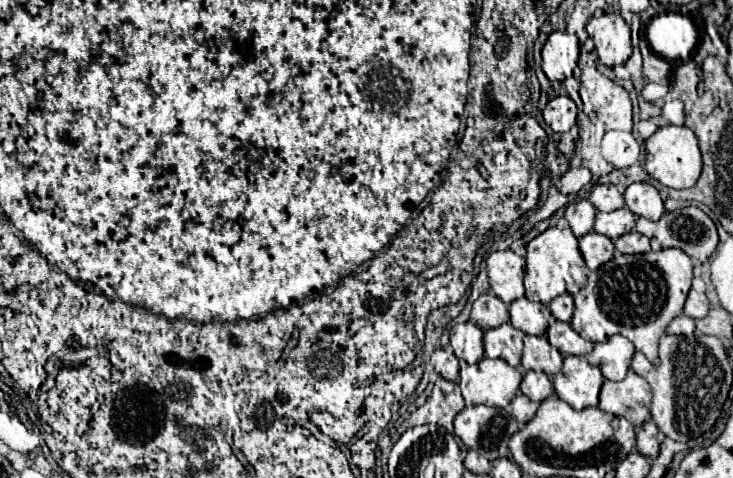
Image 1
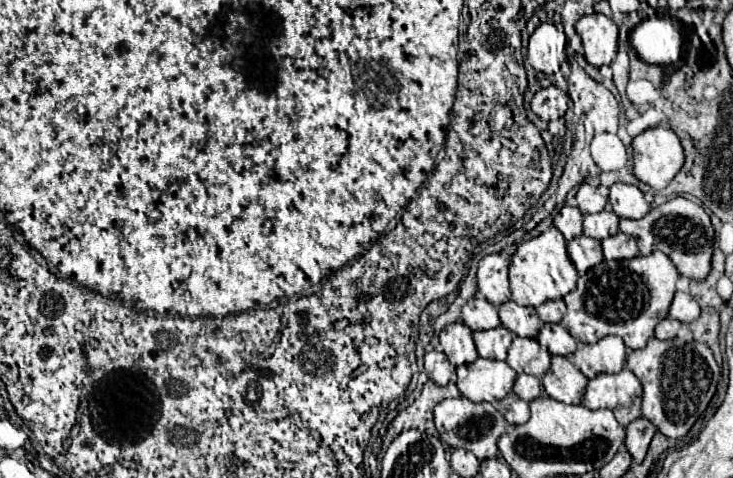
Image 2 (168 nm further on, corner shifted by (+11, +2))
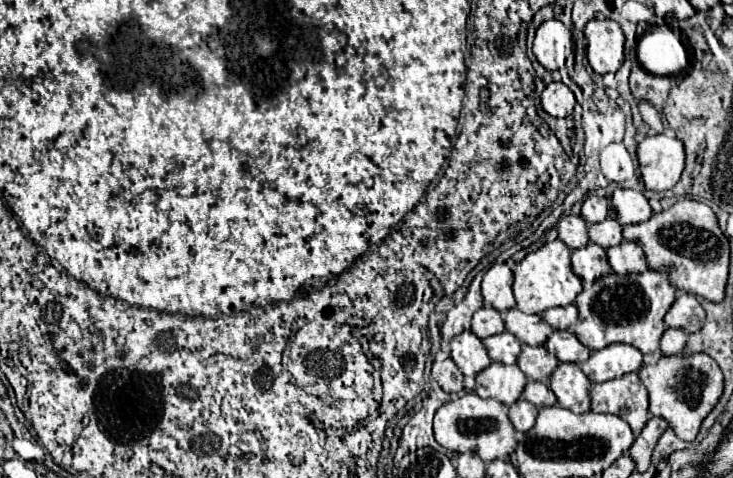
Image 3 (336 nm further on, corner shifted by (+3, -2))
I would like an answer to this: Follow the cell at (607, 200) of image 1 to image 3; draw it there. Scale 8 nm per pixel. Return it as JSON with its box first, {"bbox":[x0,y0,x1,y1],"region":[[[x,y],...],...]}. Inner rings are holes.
{"bbox":[581,195,609,223],"region":[[[589,195],[585,201],[583,201],[583,207],[581,207],[581,217],[587,221],[587,223],[601,223],[607,219],[607,213],[609,213],[609,201],[605,197],[597,197],[597,195]]]}

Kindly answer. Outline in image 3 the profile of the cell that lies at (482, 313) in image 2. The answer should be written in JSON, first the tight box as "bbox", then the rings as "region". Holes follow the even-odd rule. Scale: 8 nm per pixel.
{"bbox":[471,305,505,339],"region":[[[485,305],[485,307],[481,307],[479,311],[473,313],[471,331],[479,339],[485,339],[485,337],[491,337],[491,335],[497,335],[497,333],[505,331],[505,325],[503,325],[503,319],[501,319],[499,311],[489,307],[489,305]]]}

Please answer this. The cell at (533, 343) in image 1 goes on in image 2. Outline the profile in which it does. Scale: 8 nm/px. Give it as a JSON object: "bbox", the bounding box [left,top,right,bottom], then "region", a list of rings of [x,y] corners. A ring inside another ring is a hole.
{"bbox":[507,337,551,377],"region":[[[515,337],[509,347],[507,363],[517,373],[529,373],[529,375],[543,377],[545,371],[549,369],[549,361],[551,361],[551,355],[547,351],[543,351],[535,339]]]}

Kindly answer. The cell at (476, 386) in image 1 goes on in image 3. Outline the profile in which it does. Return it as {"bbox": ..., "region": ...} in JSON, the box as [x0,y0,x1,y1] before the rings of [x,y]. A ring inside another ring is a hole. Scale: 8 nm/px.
{"bbox":[475,363,527,405],"region":[[[491,363],[477,375],[475,393],[481,399],[495,399],[505,405],[513,405],[521,397],[525,383],[527,377],[517,365]]]}

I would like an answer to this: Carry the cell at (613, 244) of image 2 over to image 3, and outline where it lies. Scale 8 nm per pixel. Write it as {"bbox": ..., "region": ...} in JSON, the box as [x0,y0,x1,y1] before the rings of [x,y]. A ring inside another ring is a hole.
{"bbox":[607,241,647,275],"region":[[[621,241],[621,245],[609,247],[607,259],[609,259],[611,269],[617,275],[647,271],[647,261],[645,261],[643,249],[637,243],[631,243],[631,241]]]}

